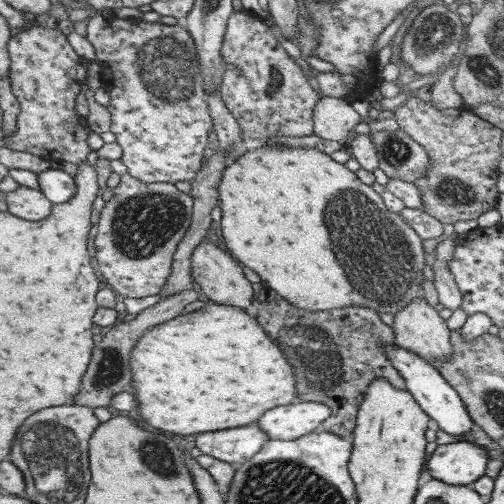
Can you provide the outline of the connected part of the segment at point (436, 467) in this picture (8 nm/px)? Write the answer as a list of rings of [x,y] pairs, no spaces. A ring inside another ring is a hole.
[[[456,441],[437,446],[429,456],[427,477],[445,484],[470,485],[483,476],[488,462],[485,450],[468,441]]]

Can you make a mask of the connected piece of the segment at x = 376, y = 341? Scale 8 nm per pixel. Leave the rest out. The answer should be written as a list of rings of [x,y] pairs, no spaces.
[[[262,279],[257,280],[254,313],[261,320],[261,326],[273,336],[273,340],[281,340],[285,344],[285,352],[289,352],[289,360],[297,364],[299,382],[299,402],[321,402],[328,406],[331,415],[315,429],[321,432],[335,433],[337,436],[352,438],[355,430],[356,413],[360,403],[367,394],[371,380],[385,378],[395,389],[406,391],[403,377],[393,368],[391,361],[385,357],[383,346],[394,344],[393,331],[390,326],[379,320],[377,312],[363,306],[347,308],[331,308],[328,311],[297,310],[297,306],[289,304],[287,298],[279,296],[276,290],[266,286]]]

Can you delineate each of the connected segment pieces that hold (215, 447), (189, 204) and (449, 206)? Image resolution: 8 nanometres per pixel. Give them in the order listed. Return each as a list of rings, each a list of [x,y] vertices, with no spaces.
[[[243,426],[243,428],[231,428],[231,430],[219,430],[219,432],[205,432],[197,436],[197,448],[213,456],[221,462],[235,463],[247,462],[255,454],[262,450],[269,434],[263,432],[259,426]]]
[[[129,172],[121,176],[121,182],[113,192],[113,197],[101,207],[92,237],[98,272],[105,278],[105,282],[116,290],[119,297],[147,298],[147,295],[159,295],[173,274],[173,262],[180,242],[192,227],[193,197],[190,193],[177,190],[177,186],[173,184],[148,184],[133,177]]]
[[[412,96],[393,110],[393,118],[398,129],[427,152],[427,175],[413,183],[421,194],[425,213],[442,224],[453,224],[459,220],[475,220],[482,212],[495,208],[499,193],[495,184],[499,174],[497,160],[501,156],[501,129],[463,108],[437,110]]]

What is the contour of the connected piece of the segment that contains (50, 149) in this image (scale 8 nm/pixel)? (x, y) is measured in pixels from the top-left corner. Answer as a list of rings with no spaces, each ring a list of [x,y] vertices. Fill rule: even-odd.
[[[33,25],[20,31],[9,44],[12,56],[13,92],[20,100],[21,114],[17,132],[5,136],[3,146],[18,151],[36,154],[47,160],[62,160],[70,163],[85,163],[95,159],[89,144],[88,125],[75,112],[77,96],[86,88],[87,66],[82,57],[71,48],[67,35],[45,25]]]

